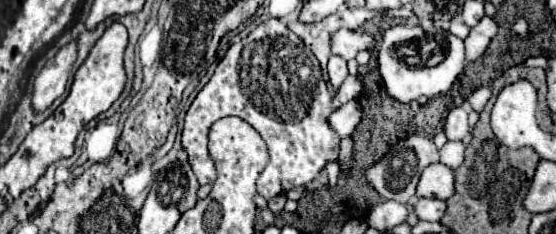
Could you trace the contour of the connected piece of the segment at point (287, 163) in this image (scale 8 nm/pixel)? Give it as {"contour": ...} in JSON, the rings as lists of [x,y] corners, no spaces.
{"contour":[[[268,19],[260,23],[248,37],[234,43],[224,59],[216,65],[214,75],[210,81],[200,89],[194,103],[190,105],[184,117],[184,131],[182,131],[182,147],[188,153],[188,161],[192,165],[194,175],[198,177],[200,185],[216,181],[216,167],[208,155],[208,127],[226,115],[238,115],[248,121],[266,141],[270,151],[270,163],[262,171],[258,179],[258,193],[266,199],[272,199],[281,192],[310,183],[320,169],[326,167],[328,161],[334,161],[338,155],[338,135],[328,125],[328,115],[334,111],[332,95],[328,91],[326,81],[320,73],[320,63],[314,53],[302,43],[298,35],[294,35],[280,19]]]}

